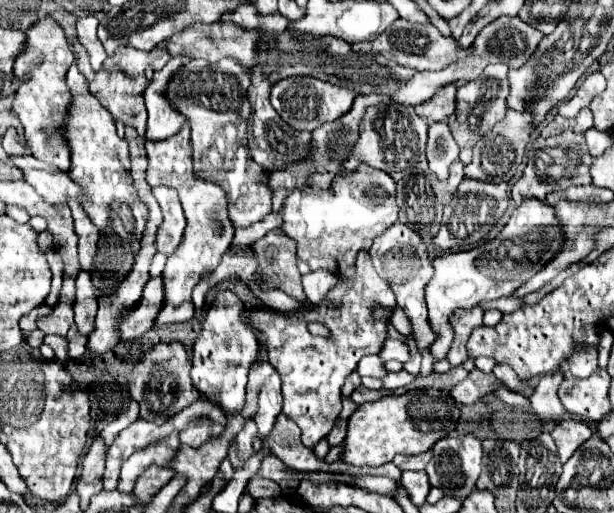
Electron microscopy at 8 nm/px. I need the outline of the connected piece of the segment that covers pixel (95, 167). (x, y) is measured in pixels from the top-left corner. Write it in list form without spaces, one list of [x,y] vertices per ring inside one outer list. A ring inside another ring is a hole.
[[[73,63],[67,71],[67,85],[71,91],[71,103],[59,127],[59,133],[71,149],[69,175],[79,187],[83,187],[85,195],[91,199],[85,199],[83,207],[101,233],[99,251],[91,275],[97,283],[95,287],[99,289],[99,293],[105,293],[107,287],[119,283],[119,279],[123,279],[123,275],[127,275],[127,271],[133,267],[133,257],[139,251],[139,241],[147,219],[147,207],[139,201],[131,183],[127,141],[117,137],[111,113],[105,107],[101,107],[101,103],[91,95],[85,77],[77,69],[77,63]],[[89,187],[93,187],[93,191],[87,191]]]

